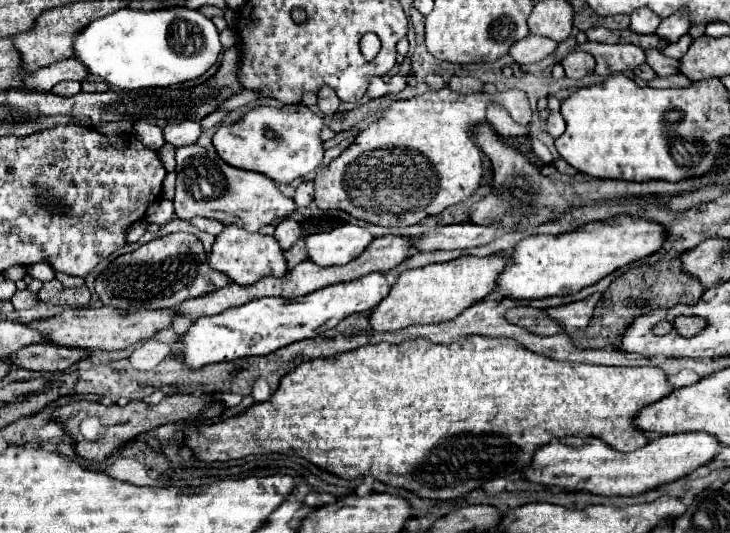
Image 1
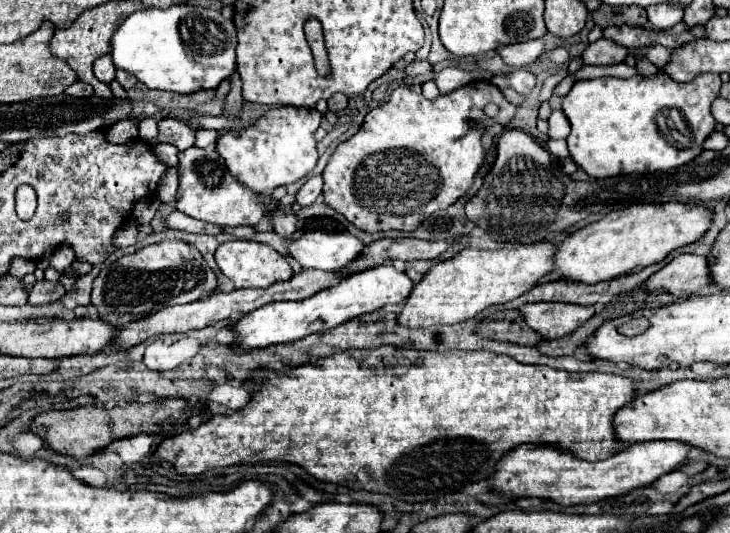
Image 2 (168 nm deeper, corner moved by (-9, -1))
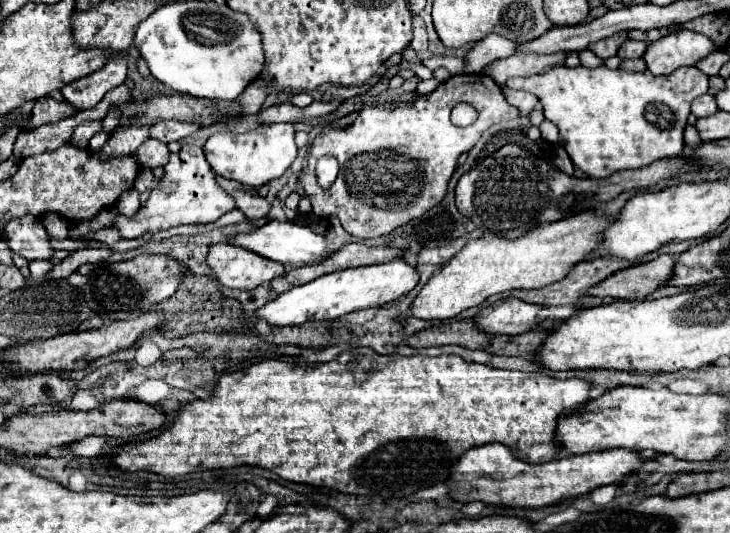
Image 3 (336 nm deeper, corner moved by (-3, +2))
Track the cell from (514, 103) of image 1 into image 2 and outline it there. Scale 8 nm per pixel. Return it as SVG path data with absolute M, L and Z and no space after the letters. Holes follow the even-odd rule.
M473 81L465 87L459 87L447 95L439 95L435 101L429 101L411 87L397 87L389 101L381 107L375 107L367 113L363 127L349 141L341 143L331 155L323 171L323 197L325 203L345 215L355 227L375 233L375 231L415 231L423 215L431 215L437 209L447 209L457 199L461 199L471 185L475 175L485 161L485 151L481 145L481 131L493 123L509 123L515 117L517 107L507 103L501 91L489 81ZM487 103L499 105L499 115L489 119L483 113Z

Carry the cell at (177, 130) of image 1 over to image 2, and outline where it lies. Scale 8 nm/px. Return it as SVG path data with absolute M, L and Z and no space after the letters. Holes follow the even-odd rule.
M161 119L159 121L159 143L171 143L179 151L185 151L195 145L195 129L177 119Z

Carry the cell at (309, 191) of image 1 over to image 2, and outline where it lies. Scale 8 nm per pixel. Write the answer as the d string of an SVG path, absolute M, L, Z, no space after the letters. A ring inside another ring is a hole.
M319 175L311 177L297 193L297 203L301 207L309 207L315 203L315 199L321 195L321 187L323 187L323 179Z

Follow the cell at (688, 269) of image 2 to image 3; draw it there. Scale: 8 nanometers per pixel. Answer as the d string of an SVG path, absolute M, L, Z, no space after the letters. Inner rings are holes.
M657 256L655 260L635 264L631 268L619 270L605 278L603 282L587 290L589 296L599 298L621 298L621 300L643 300L647 294L657 290L667 282L673 270L671 256Z

